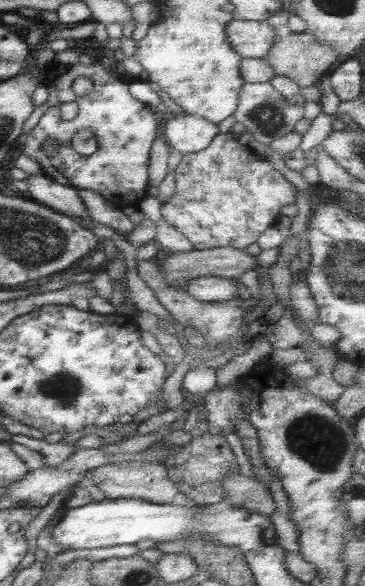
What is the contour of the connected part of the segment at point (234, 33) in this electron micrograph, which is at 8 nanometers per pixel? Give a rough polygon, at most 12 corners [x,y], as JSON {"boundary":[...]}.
{"boundary":[[233,20],[226,37],[242,59],[261,59],[279,37],[267,21]]}

